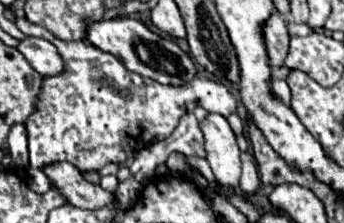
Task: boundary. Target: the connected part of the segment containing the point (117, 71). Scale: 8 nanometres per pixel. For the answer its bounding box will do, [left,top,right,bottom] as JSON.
[16,19,236,194]

